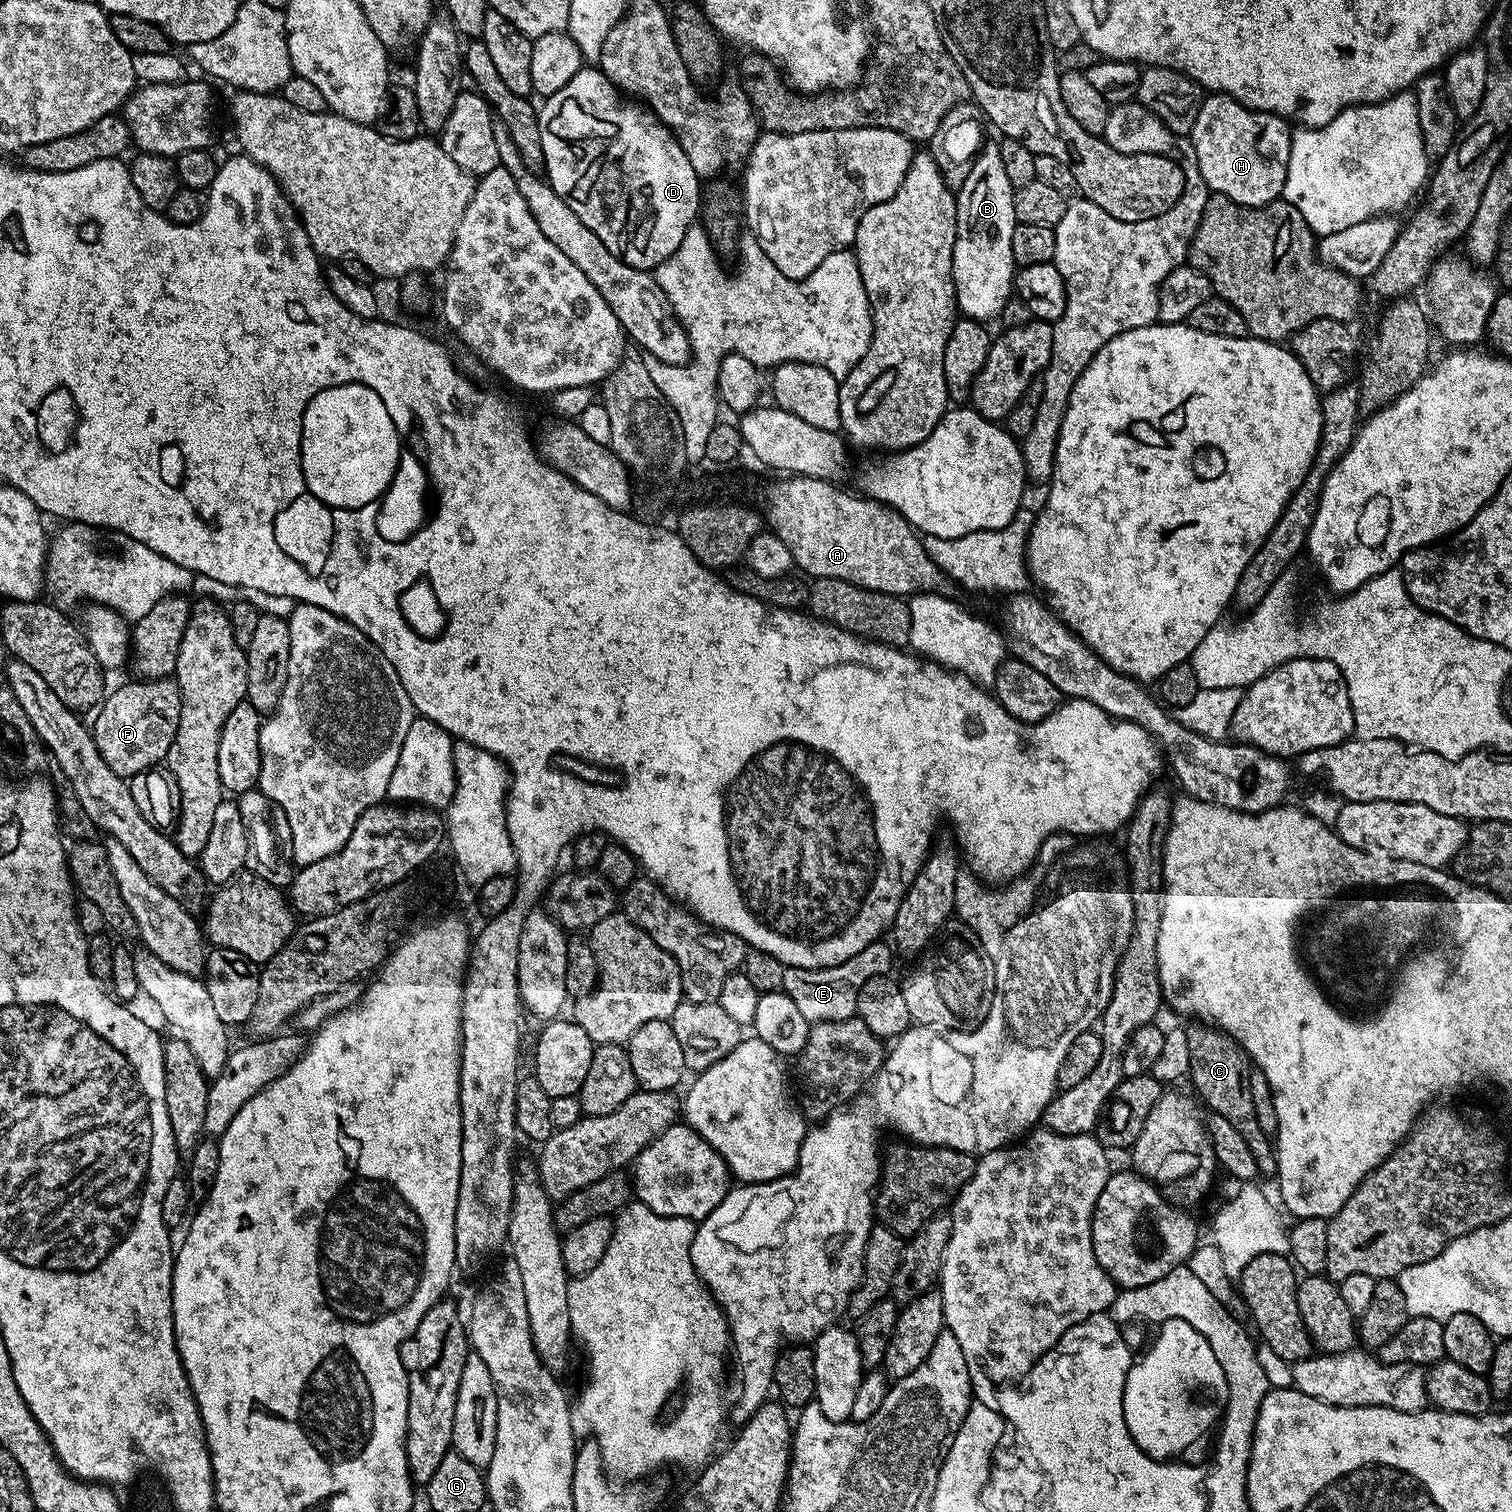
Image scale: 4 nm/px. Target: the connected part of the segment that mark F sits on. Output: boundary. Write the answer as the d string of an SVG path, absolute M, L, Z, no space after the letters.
M175 679L140 680L135 683L124 684L117 692L109 691L99 705L96 724L91 725L98 754L102 754L106 766L110 766L114 774L125 778L147 772L149 768L167 761L180 717L180 689Z

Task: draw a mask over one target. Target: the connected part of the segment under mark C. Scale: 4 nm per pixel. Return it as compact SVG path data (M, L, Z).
M1192 1022L1187 1025L1186 1031L1190 1042L1190 1066L1188 1076L1192 1080L1191 1087L1195 1095L1205 1105L1209 1104L1212 1112L1222 1114L1242 1138L1250 1146L1250 1152L1256 1156L1256 1167L1261 1173L1277 1171L1276 1153L1269 1133L1262 1130L1258 1122L1258 1114L1254 1110L1254 1094L1250 1079L1250 1061L1248 1055L1239 1043L1228 1033L1207 1022Z

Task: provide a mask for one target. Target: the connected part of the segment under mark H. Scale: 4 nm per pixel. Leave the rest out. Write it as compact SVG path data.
M1205 95L1190 139L1198 158L1198 170L1212 192L1239 204L1262 206L1281 199L1290 162L1293 129L1273 112L1259 112L1234 98Z

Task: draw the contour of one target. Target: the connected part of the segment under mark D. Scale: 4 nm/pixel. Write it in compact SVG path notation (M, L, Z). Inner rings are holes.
M596 66L582 67L570 78L568 84L553 96L547 97L543 104L544 109L541 107L538 115L542 134L544 172L546 173L546 182L552 187L554 194L561 196L566 202L566 206L570 206L570 210L574 210L574 214L578 214L582 226L586 226L594 234L598 234L598 238L606 246L606 250L610 250L615 256L620 257L625 264L635 268L654 270L659 264L667 262L676 253L678 246L682 246L682 238L689 236L690 229L693 227L693 225L691 226L692 219L695 216L697 219L702 208L702 178L694 170L694 166L690 166L690 158L686 158L684 148L678 143L677 137L657 120L655 112L621 95L616 85L608 83L608 79Z

